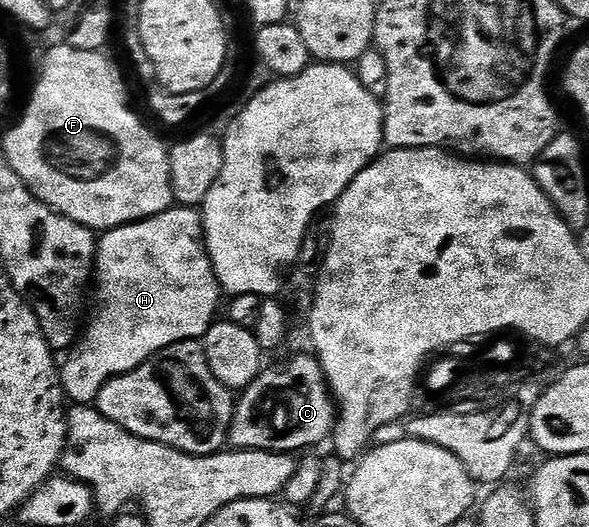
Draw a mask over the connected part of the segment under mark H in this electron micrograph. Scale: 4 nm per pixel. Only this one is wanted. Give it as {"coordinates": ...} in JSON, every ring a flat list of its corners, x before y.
{"coordinates":[[174,207,154,217,108,230,98,240,95,262,97,306,93,314,91,309,79,340,68,350,66,357,69,358,59,369,61,388,70,402,79,405,96,402,99,391,111,378,135,371,147,359,175,343,204,338,205,332,218,320,217,308,223,298,209,252,205,250,204,236,203,217,196,208]]}

